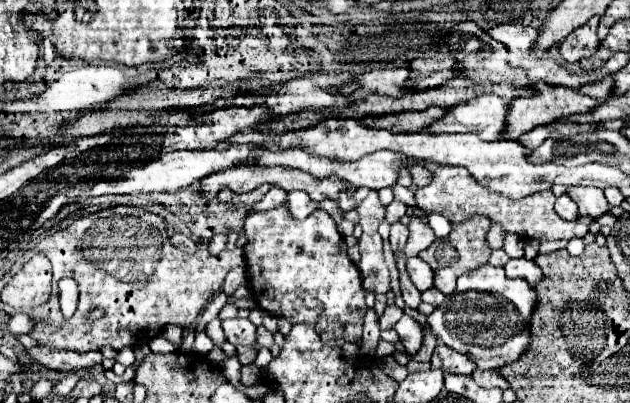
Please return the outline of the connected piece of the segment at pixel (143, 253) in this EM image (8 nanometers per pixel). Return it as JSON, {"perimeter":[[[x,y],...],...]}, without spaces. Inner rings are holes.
{"perimeter":[[[114,206],[108,210],[100,210],[96,214],[84,216],[76,220],[66,230],[58,230],[52,236],[40,240],[36,248],[24,252],[24,262],[30,260],[32,254],[44,252],[44,256],[52,262],[54,270],[54,286],[52,296],[48,304],[26,308],[24,314],[38,320],[38,326],[30,334],[40,344],[60,350],[74,350],[74,352],[90,352],[100,350],[102,346],[112,346],[116,350],[122,350],[126,346],[136,344],[148,344],[152,338],[156,338],[166,324],[176,324],[180,328],[188,328],[196,318],[200,316],[202,308],[208,304],[208,300],[222,288],[224,276],[236,268],[244,266],[244,252],[242,248],[234,248],[234,252],[224,250],[220,256],[210,256],[206,248],[199,249],[196,254],[186,254],[178,248],[174,248],[166,236],[164,220],[156,214],[146,212],[144,208],[132,208],[132,206]],[[60,278],[74,278],[78,282],[78,310],[70,320],[62,318],[60,304],[58,304],[58,282]],[[94,306],[100,306],[106,310],[104,318],[98,322],[88,324],[86,312]]]}

